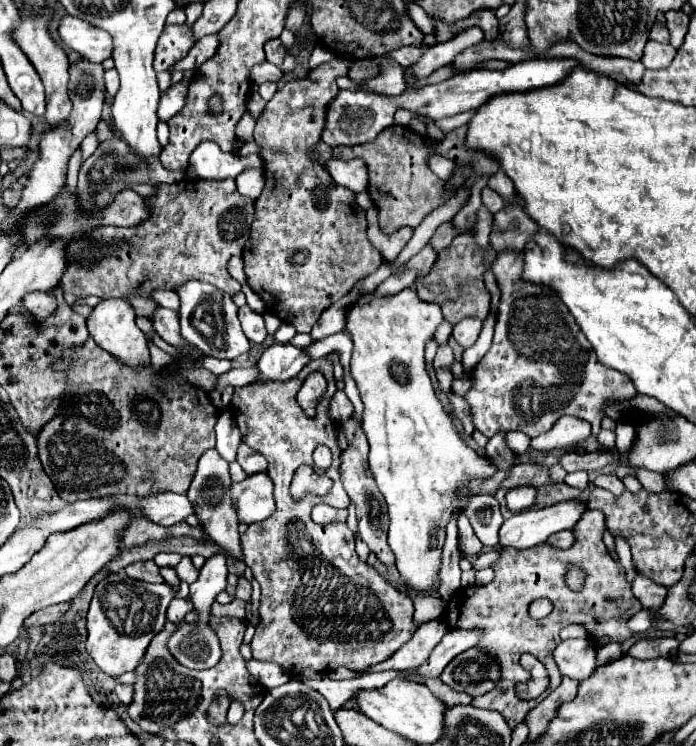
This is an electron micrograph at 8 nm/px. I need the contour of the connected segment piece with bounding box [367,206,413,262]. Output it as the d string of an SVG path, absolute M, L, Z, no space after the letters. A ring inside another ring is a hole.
M369 208L367 210L367 222L369 222L369 240L371 244L383 254L385 260L393 262L397 260L399 252L403 250L403 246L409 242L409 238L413 236L413 228L401 228L397 230L395 234L383 234L381 228L379 228L379 222L377 222L377 208Z

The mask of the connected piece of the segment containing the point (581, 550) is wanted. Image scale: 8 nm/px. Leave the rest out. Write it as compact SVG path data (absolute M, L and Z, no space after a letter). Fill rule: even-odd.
M587 510L581 522L577 522L577 542L569 550L561 550L551 544L537 544L527 550L501 548L501 558L491 566L495 578L485 586L467 586L467 592L459 592L447 604L447 626L461 630L483 630L483 636L475 646L489 654L499 664L501 672L499 690L495 690L495 694L485 694L483 698L473 698L471 706L483 710L497 710L511 730L525 720L525 714L537 704L537 700L543 700L561 683L561 674L553 662L551 652L553 646L561 642L559 634L563 626L585 626L587 638L597 646L603 646L607 642L625 642L633 636L633 632L627 628L627 620L635 616L643 606L639 606L641 602L631 592L631 584L625 578L625 568L607 554L607 548L601 540L603 530L605 520L601 518L601 512ZM571 566L577 566L585 572L585 584L579 592L571 590L565 584L565 576ZM535 598L551 600L553 612L547 618L535 620L529 616L527 610ZM525 652L533 654L539 662L543 662L551 678L549 690L541 698L531 702L519 700L515 694L515 684L531 680L529 672L523 670L519 664L519 656Z

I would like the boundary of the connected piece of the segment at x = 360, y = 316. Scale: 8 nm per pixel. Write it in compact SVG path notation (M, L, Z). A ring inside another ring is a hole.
M403 290L399 294L393 294L393 296L385 296L385 298L373 298L371 294L367 294L367 298L361 298L359 304L351 306L349 312L347 312L347 330L351 332L351 338L353 338L353 356L351 356L351 374L357 382L357 388L359 388L359 396L363 400L363 420L361 420L361 426L363 426L363 432L367 436L367 442L371 446L369 450L369 466L371 466L371 472L377 480L377 486L379 486L379 492L385 496L385 502L389 506L389 518L391 518L391 524L389 524L389 546L393 550L393 554L397 554L397 570L403 578L403 582L407 586L411 586L413 590L417 592L427 592L433 588L433 582L439 574L439 564L441 564L441 550L443 550L443 544L445 544L445 528L451 520L451 516L455 512L461 512L463 508L467 508L469 504L469 498L471 498L471 492L463 492L469 488L469 484L473 480L485 480L485 478L491 478L495 474L495 466L493 462L475 452L473 448L469 448L463 438L459 436L455 424L453 424L453 418L445 412L441 400L437 398L435 390L433 390L433 384L431 384L431 378L427 374L427 368L425 368L425 344L431 340L431 336L435 334L435 328L443 322L443 314L441 314L441 308L439 304L433 304L433 302L421 302L417 292L415 290Z

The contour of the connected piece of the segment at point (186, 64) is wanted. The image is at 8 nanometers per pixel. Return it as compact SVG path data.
M217 34L205 36L199 42L195 42L195 46L187 54L187 58L177 62L177 66L173 66L173 70L169 70L169 72L175 72L175 70L197 70L197 66L201 66L205 60L209 60L209 56L213 56L217 52L217 48L219 48L219 36Z

